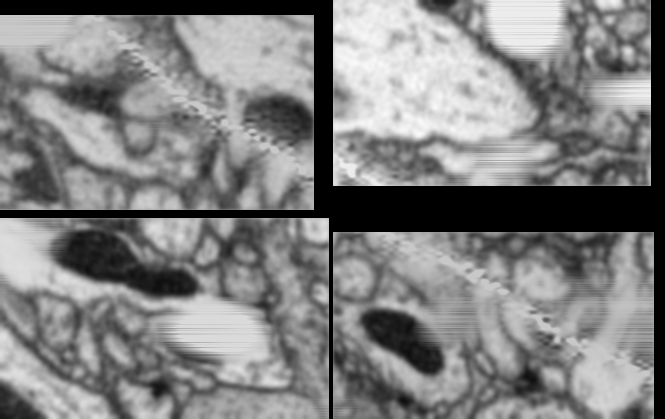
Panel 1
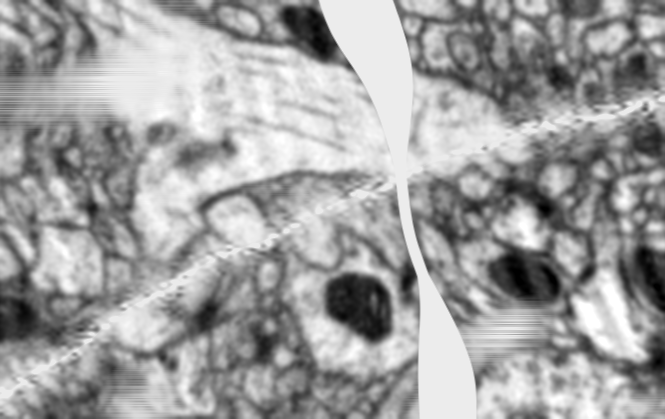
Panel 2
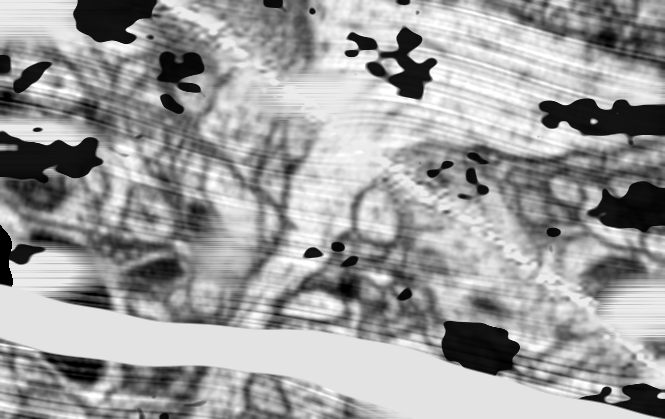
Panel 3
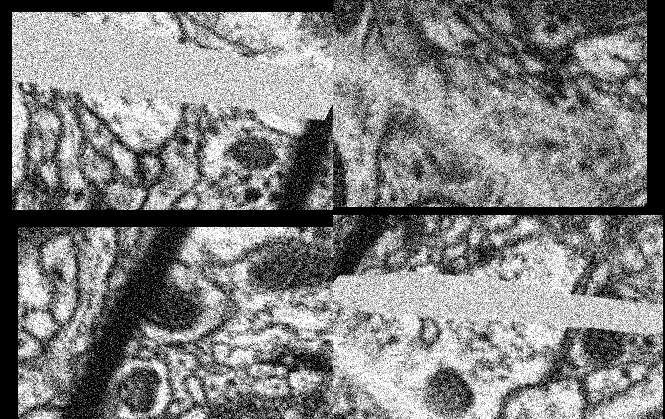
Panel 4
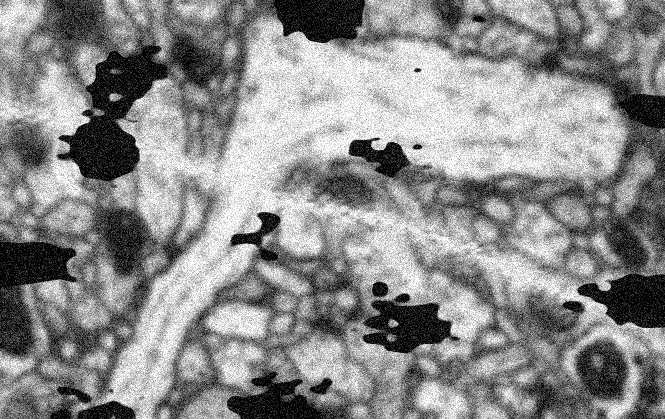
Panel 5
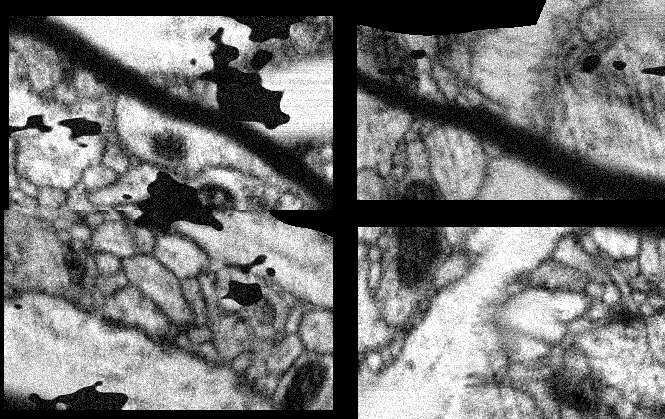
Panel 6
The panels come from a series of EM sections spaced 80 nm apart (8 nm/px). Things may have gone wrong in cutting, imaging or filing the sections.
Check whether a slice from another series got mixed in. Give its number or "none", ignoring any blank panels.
4

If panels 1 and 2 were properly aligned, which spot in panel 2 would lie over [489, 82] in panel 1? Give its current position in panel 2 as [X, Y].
[437, 110]

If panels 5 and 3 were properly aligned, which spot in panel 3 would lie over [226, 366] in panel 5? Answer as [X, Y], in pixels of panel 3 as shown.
[303, 398]

